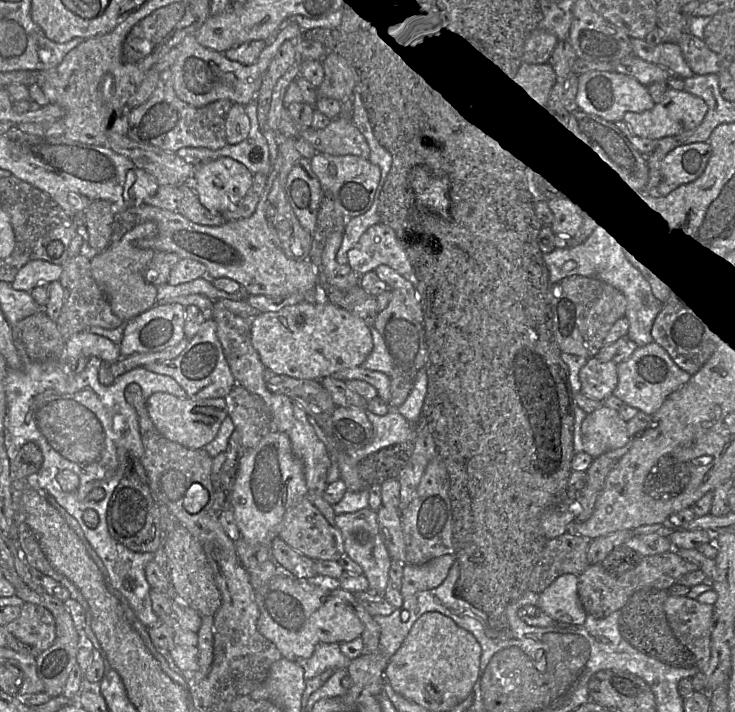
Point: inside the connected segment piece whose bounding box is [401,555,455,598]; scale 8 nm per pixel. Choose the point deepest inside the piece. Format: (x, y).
(430, 575)

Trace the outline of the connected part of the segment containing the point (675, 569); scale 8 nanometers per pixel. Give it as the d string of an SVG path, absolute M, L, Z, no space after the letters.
M676 550L644 556L634 569L620 576L613 576L606 572L600 564L593 564L589 565L588 568L578 576L578 597L583 609L588 615L596 619L601 619L615 611L621 610L636 591L643 588L667 590L676 583L678 578L698 569L700 569L698 565L680 557Z

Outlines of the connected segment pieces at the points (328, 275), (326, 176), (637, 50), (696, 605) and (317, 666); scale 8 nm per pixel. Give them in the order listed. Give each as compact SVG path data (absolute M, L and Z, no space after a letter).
M343 232L333 233L323 251L323 269L325 281L330 285L348 290L360 284L361 275L351 268L349 264L340 264L337 254L343 240Z
M317 153L310 159L310 164L312 171L319 179L323 190L323 198L332 198L347 219L364 214L371 208L381 181L381 171L369 159L356 155L334 156Z
M630 40L631 49L640 59L658 65L674 76L687 79L694 75L687 65L678 43L649 45L644 40Z
M671 596L665 601L664 610L668 624L677 639L697 657L698 672L705 672L711 657L711 628L714 605L700 603L688 596Z
M319 643L311 657L296 660L304 669L306 681L327 669L343 669L349 666L351 659L341 652L339 646L338 643Z

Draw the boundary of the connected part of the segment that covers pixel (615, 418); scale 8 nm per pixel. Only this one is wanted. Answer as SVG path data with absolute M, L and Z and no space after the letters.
M605 405L587 414L581 426L583 452L596 458L625 446L631 440L626 423L616 410Z

